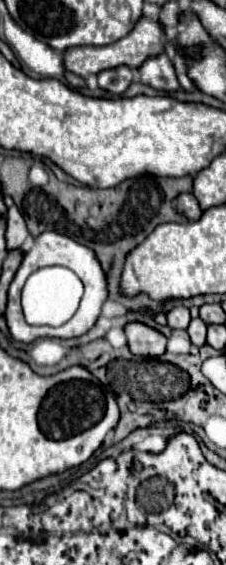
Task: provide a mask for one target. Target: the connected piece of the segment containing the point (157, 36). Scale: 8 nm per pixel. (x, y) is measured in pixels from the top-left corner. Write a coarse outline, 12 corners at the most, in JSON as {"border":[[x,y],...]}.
{"border":[[142,16],[108,46],[76,46],[62,54],[80,78],[102,70],[140,68],[164,54],[158,22]]}

